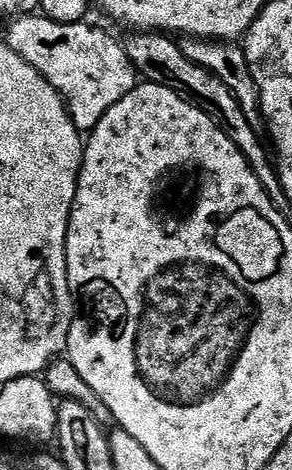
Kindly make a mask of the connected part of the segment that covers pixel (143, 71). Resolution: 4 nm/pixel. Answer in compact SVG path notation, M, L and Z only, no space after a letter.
M131 33L128 39L125 39L127 56L134 65L136 72L146 82L165 85L165 89L173 89L186 103L201 109L241 153L250 156L251 151L259 147L259 134L254 128L251 128L249 121L245 119L245 113L242 112L241 105L238 104L230 91L222 81L218 79L211 71L205 70L199 64L194 64L189 58L185 57L180 44L174 38L168 37L163 33Z

